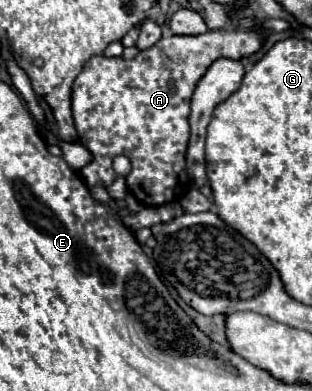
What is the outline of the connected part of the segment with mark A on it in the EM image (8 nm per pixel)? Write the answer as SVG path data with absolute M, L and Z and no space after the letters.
M261 28L255 30L209 30L199 36L163 36L149 50L139 52L133 60L123 58L105 58L93 56L81 74L73 82L71 92L71 110L75 128L79 134L79 144L85 146L93 160L79 170L85 184L91 186L109 186L117 174L111 166L117 154L125 154L131 160L131 174L125 178L127 190L145 206L163 206L183 196L189 188L189 176L185 170L185 152L189 142L189 100L195 90L195 84L207 72L207 68L221 58L221 54L229 54L231 60L241 60L257 50L261 50L265 42L265 32Z

